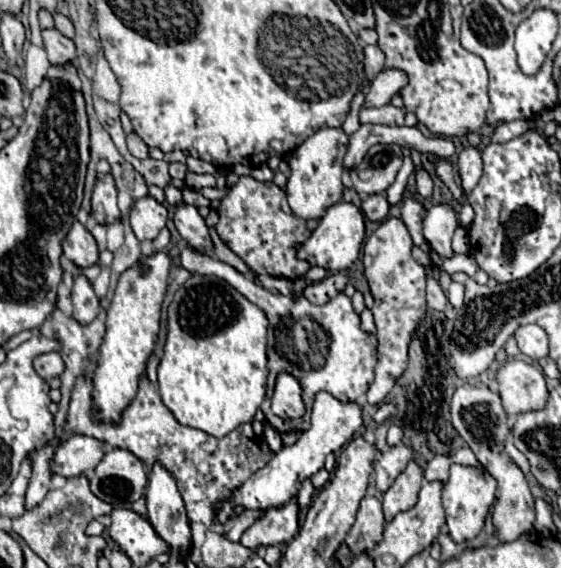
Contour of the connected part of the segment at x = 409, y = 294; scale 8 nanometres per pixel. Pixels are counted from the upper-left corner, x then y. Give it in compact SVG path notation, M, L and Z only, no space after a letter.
M387 218L379 224L379 228L367 238L363 248L363 264L365 276L375 298L373 316L377 326L379 340L379 364L375 370L375 382L367 392L367 402L377 406L391 392L395 378L407 366L407 346L411 342L413 330L421 324L427 306L425 306L425 268L419 266L411 256L413 240L407 232L407 226L399 218Z

